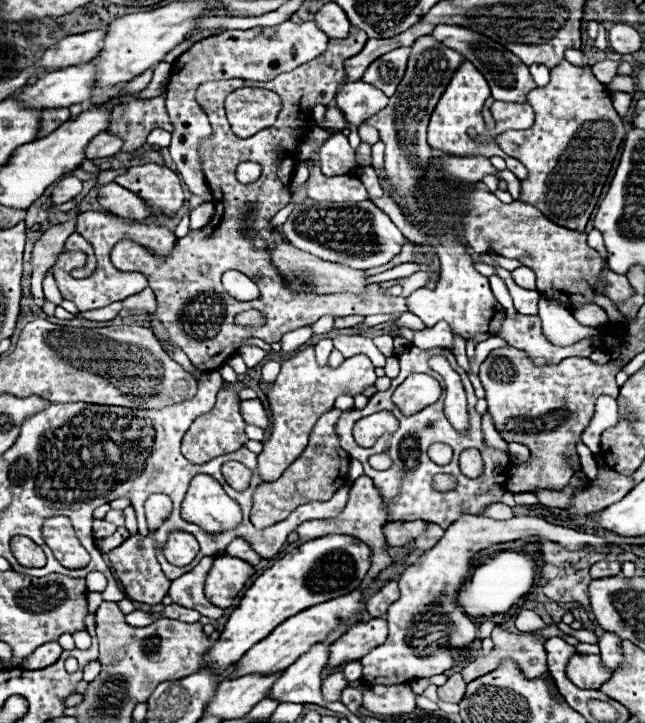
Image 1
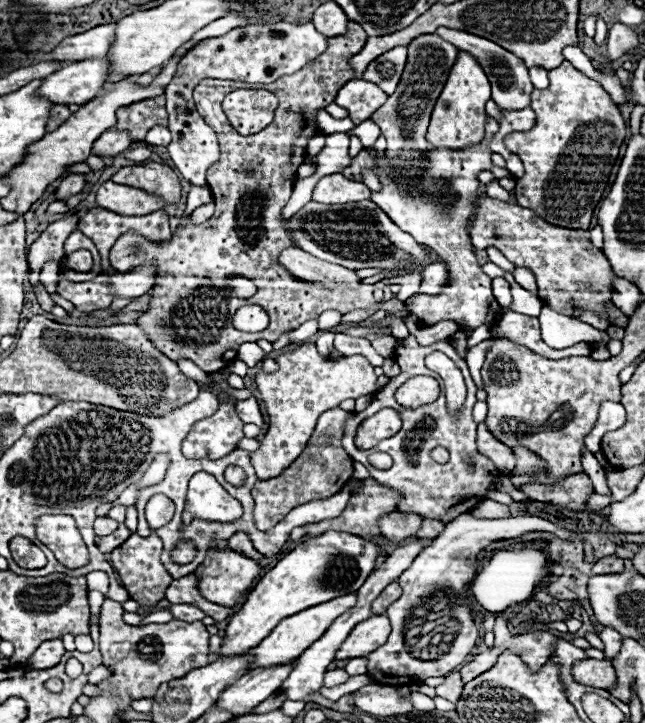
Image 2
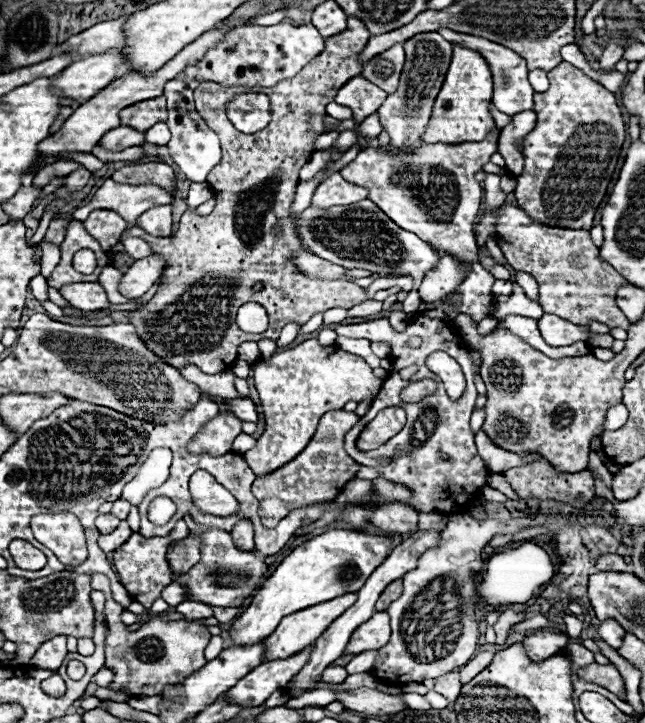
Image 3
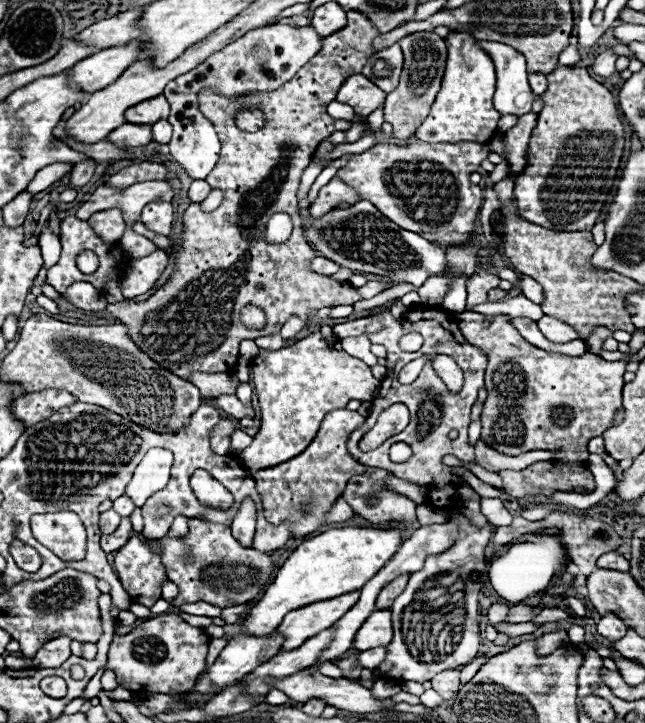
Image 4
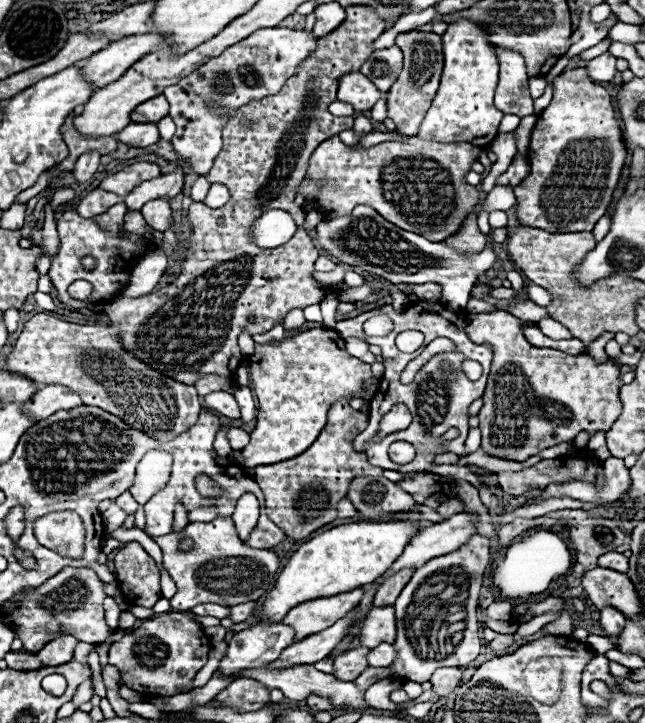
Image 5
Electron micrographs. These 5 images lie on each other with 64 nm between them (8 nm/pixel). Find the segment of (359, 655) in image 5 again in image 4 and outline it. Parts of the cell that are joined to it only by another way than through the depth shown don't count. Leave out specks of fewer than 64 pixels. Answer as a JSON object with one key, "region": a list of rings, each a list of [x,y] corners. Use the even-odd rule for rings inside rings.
{"region":[[[350,656],[346,660],[340,660],[338,666],[344,670],[344,676],[348,676],[348,678],[360,676],[360,668],[356,668],[356,656]]]}

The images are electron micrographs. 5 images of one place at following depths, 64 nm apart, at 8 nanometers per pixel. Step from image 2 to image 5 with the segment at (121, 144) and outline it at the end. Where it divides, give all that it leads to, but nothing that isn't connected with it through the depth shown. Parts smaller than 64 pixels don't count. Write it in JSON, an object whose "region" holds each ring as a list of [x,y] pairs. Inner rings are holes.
{"region":[[[130,122],[126,128],[122,128],[118,134],[114,134],[114,138],[118,138],[118,142],[134,146],[134,148],[146,148],[160,140],[156,124],[136,124],[136,122]]]}

